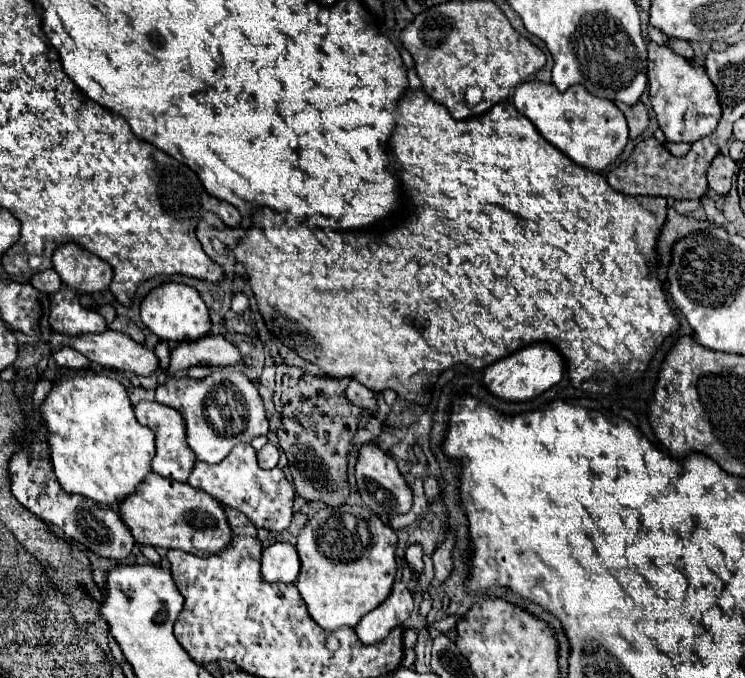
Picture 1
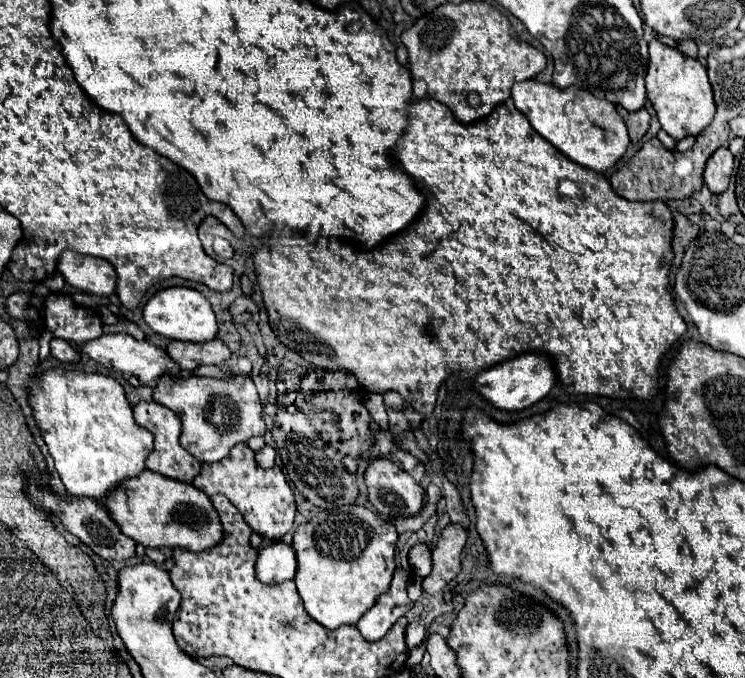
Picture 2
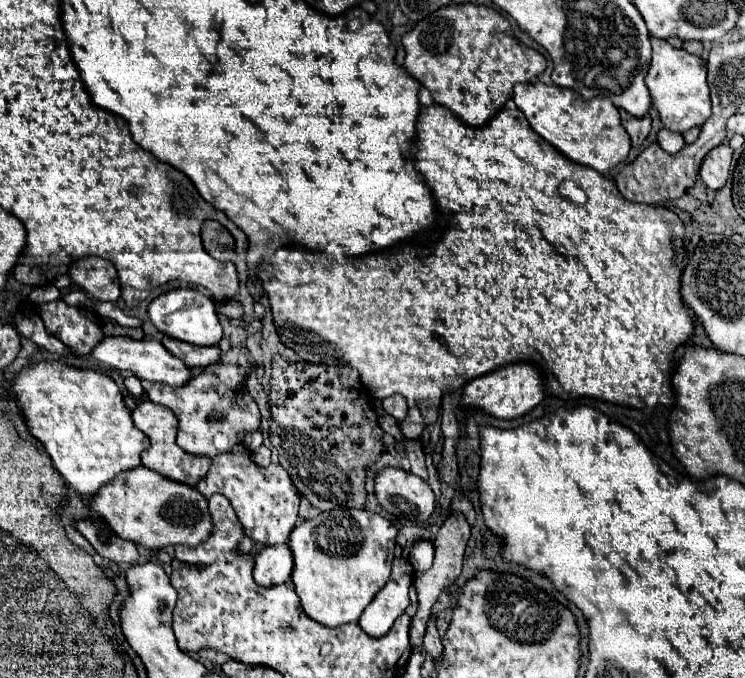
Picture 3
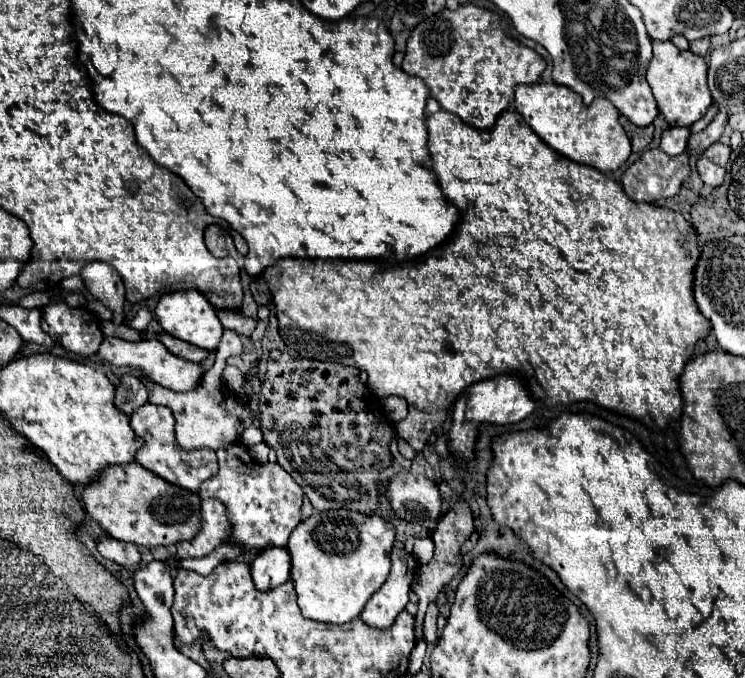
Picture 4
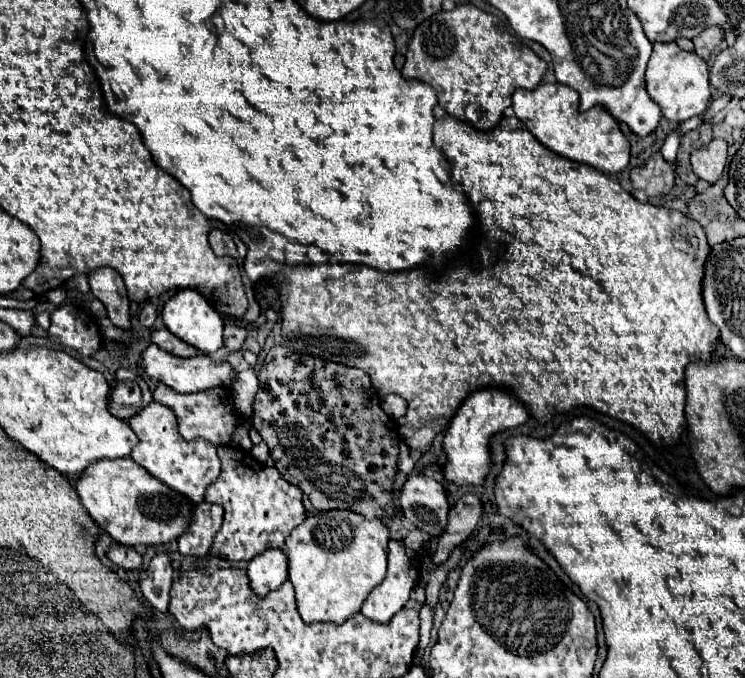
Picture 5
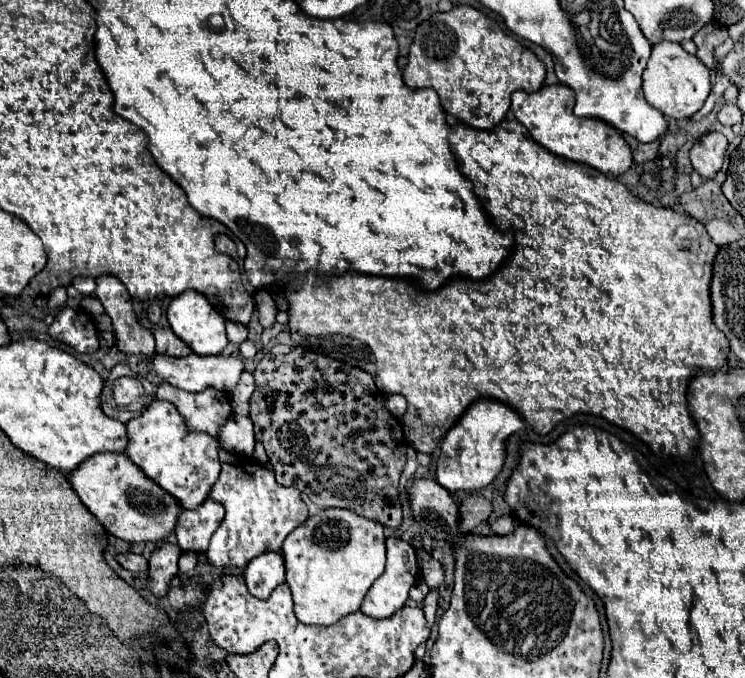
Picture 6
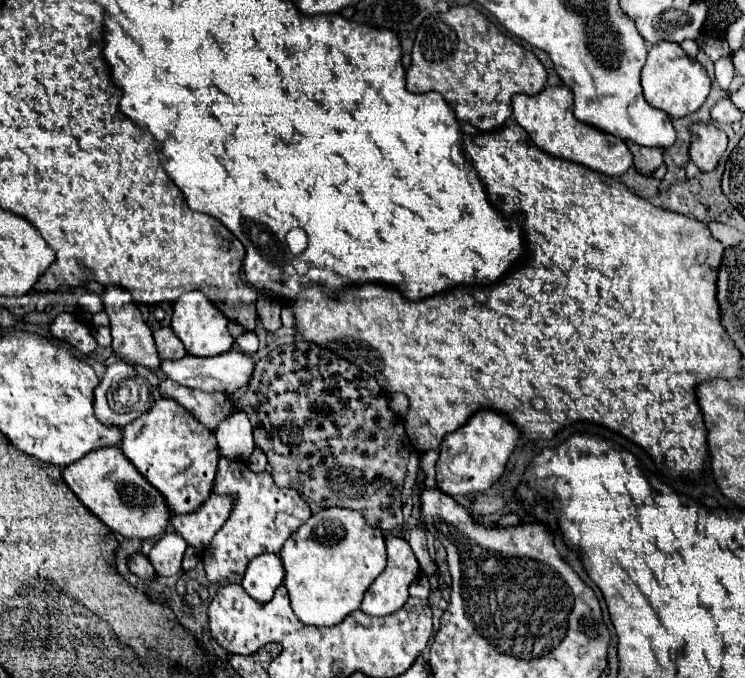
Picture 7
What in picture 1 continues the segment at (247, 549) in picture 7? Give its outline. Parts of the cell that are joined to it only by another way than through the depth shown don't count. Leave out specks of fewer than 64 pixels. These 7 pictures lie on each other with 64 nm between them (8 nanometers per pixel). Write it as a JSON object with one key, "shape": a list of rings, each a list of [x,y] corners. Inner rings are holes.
{"shape":[[[236,444],[236,448],[232,448],[232,454],[228,454],[228,458],[220,464],[204,464],[198,460],[188,476],[188,484],[192,488],[208,492],[220,504],[240,510],[252,520],[256,528],[282,532],[292,520],[294,490],[290,482],[280,468],[262,470],[256,462],[256,450],[250,444]]]}

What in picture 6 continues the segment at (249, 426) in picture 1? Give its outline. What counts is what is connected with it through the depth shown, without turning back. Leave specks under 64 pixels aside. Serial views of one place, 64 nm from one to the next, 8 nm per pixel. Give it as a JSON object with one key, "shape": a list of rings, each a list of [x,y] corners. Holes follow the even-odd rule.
{"shape":[[[162,382],[156,390],[156,398],[172,402],[180,416],[184,416],[190,432],[208,432],[212,438],[218,438],[220,428],[234,414],[230,394],[216,392],[214,388],[204,392],[184,392]]]}

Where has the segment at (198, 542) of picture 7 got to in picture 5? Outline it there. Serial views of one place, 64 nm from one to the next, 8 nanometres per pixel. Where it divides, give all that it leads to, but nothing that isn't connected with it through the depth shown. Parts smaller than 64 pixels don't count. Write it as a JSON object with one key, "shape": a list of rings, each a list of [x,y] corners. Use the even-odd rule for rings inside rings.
{"shape":[[[200,502],[192,514],[192,526],[186,534],[178,538],[178,552],[182,556],[206,556],[210,552],[212,540],[220,530],[224,510],[220,504]]]}

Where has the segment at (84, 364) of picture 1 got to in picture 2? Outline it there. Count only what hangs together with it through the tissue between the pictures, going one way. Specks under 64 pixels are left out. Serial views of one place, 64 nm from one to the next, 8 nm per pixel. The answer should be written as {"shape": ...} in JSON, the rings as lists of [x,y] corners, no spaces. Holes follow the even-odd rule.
{"shape":[[[54,338],[50,342],[50,352],[60,362],[68,362],[68,364],[78,364],[80,362],[80,352],[72,344],[68,344],[66,340]]]}

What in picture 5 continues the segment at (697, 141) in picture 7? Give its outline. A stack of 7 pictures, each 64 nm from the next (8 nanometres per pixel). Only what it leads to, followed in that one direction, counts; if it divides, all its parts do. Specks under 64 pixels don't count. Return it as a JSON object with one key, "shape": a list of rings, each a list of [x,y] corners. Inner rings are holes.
{"shape":[[[714,138],[708,146],[692,154],[694,174],[706,180],[708,184],[714,184],[724,172],[726,158],[728,158],[728,144],[722,138]]]}

